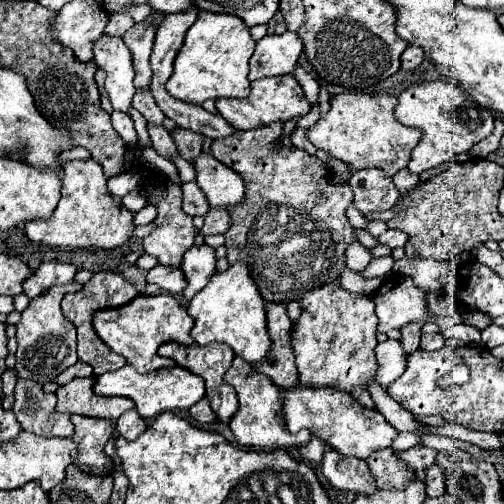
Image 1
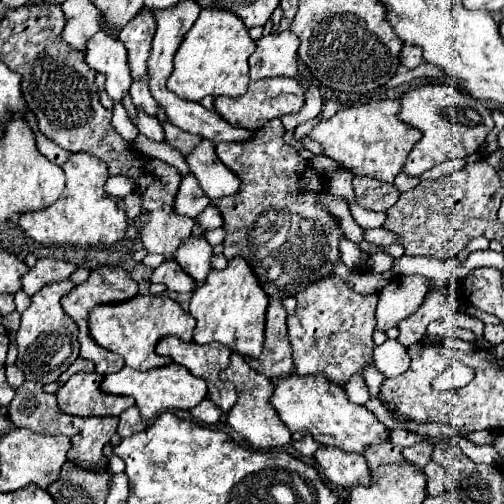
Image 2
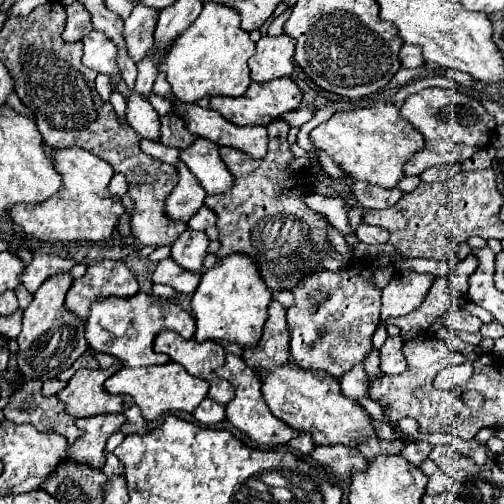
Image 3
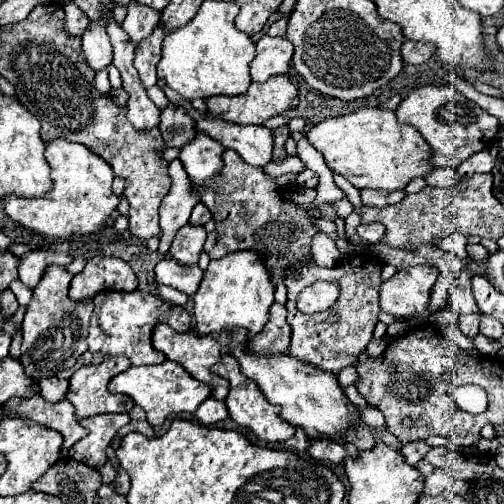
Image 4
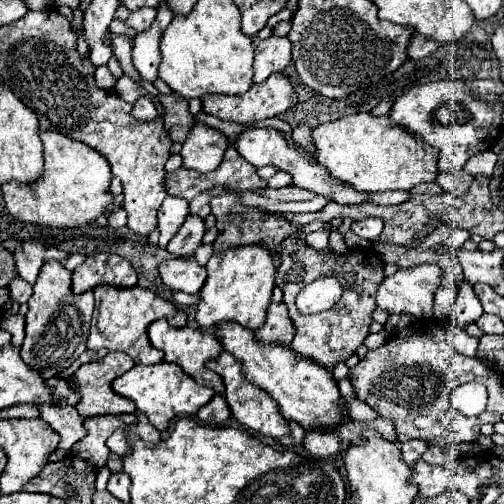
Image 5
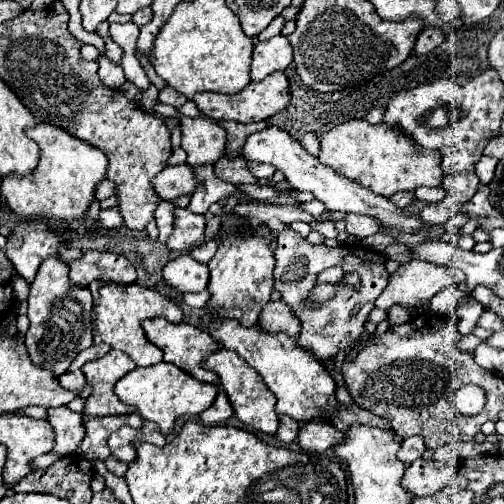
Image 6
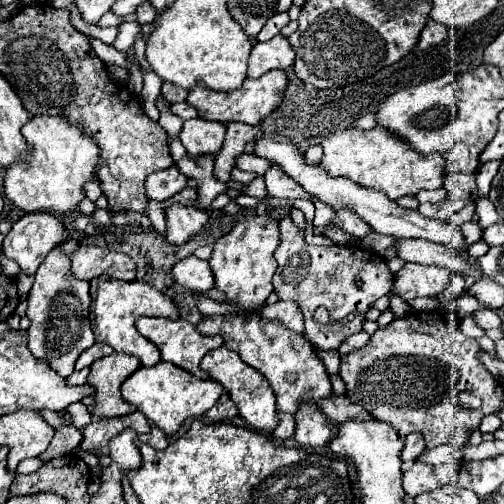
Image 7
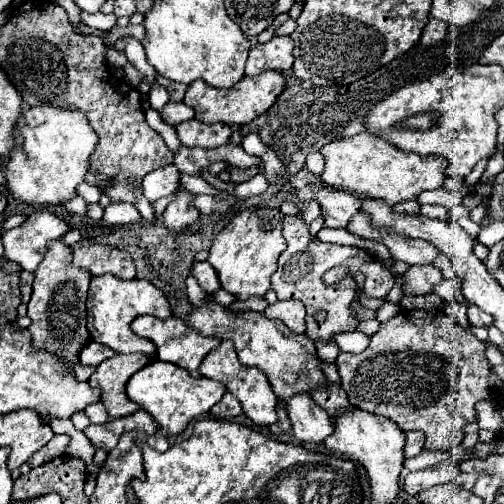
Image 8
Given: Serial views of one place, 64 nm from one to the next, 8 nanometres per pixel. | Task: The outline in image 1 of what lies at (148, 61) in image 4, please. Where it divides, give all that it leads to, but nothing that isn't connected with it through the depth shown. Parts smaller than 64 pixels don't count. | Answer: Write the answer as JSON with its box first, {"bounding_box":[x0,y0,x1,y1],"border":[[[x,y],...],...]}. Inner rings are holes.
{"bounding_box":[132,90,166,124],"border":[[[136,90],[136,96],[132,98],[132,106],[134,106],[148,122],[152,122],[152,124],[162,124],[162,120],[166,118],[166,116],[162,114],[162,110],[158,108],[158,104],[156,104],[156,100],[152,98],[150,92],[140,92],[140,90]]]}

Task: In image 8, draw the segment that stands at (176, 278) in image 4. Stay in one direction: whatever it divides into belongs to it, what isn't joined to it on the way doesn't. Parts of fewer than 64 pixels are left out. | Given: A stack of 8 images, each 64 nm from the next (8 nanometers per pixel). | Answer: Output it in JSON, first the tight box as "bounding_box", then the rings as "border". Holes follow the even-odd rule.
{"bounding_box":[192,262,220,294],"border":[[[198,262],[192,268],[198,284],[204,288],[204,292],[214,294],[220,290],[220,280],[216,280],[216,270],[208,262]]]}

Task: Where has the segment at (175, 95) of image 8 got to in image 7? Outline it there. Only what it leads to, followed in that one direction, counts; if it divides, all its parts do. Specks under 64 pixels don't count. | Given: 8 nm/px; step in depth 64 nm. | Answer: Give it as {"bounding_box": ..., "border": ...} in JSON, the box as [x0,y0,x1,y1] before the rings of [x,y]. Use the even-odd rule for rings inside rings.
{"bounding_box":[162,82,188,104],"border":[[[162,82],[162,96],[164,96],[170,104],[174,104],[174,102],[184,102],[186,96],[188,96],[188,92],[186,92],[184,88],[172,84],[172,82]]]}

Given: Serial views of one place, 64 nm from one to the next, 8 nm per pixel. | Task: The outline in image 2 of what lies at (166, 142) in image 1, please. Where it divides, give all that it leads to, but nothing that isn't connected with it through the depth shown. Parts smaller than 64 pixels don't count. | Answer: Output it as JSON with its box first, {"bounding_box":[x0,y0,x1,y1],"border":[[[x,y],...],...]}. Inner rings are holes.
{"bounding_box":[134,112,164,142],"border":[[[136,112],[136,120],[134,120],[134,126],[138,128],[140,134],[144,134],[146,138],[150,140],[156,140],[156,142],[164,142],[164,130],[162,130],[162,124],[156,116],[148,116],[146,112]]]}

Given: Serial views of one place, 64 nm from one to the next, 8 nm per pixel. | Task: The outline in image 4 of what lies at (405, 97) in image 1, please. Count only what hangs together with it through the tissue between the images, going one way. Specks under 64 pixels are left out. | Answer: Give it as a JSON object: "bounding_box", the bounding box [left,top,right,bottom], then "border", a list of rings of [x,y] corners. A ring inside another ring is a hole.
{"bounding_box":[396,84,500,170],"border":[[[428,84],[412,90],[396,108],[396,118],[402,124],[412,124],[424,140],[432,146],[432,164],[458,170],[458,166],[472,154],[488,148],[498,130],[500,122],[496,116],[488,114],[474,102],[470,102],[458,88],[452,84]]]}

